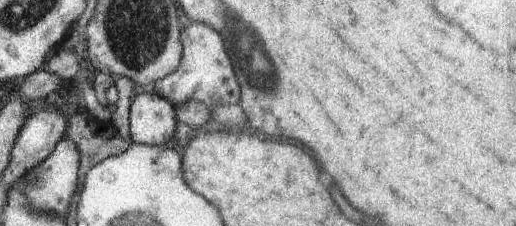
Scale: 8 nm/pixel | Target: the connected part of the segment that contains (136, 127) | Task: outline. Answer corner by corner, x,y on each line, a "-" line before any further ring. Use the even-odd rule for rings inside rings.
154,90
136,95
130,103
129,126
126,129
130,140
148,146
162,146
175,136
177,117
175,108
166,98
156,94

